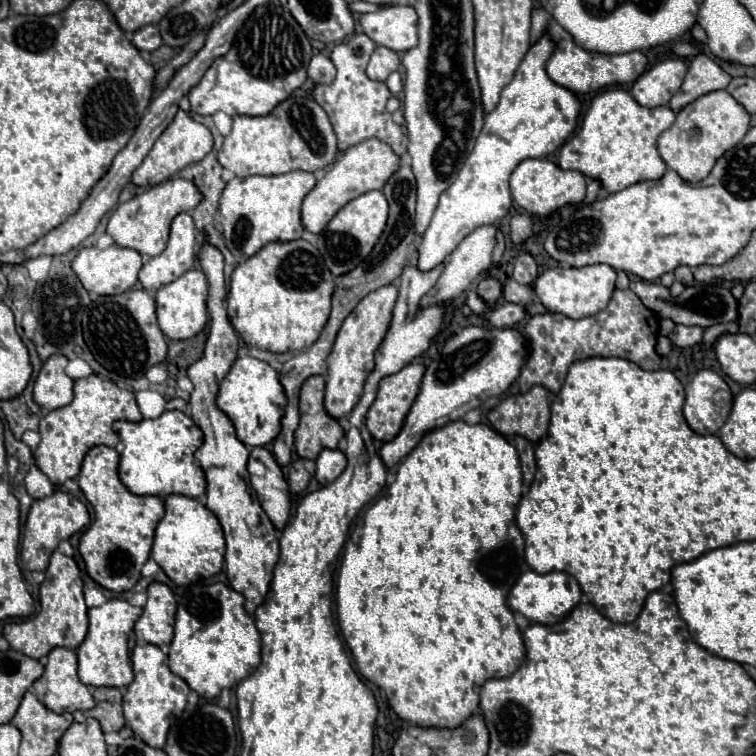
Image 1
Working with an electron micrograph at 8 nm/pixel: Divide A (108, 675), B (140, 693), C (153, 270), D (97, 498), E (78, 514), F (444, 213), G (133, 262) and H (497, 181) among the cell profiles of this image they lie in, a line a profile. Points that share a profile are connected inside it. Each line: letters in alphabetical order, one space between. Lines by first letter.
A
B
C
D
E
F H
G

